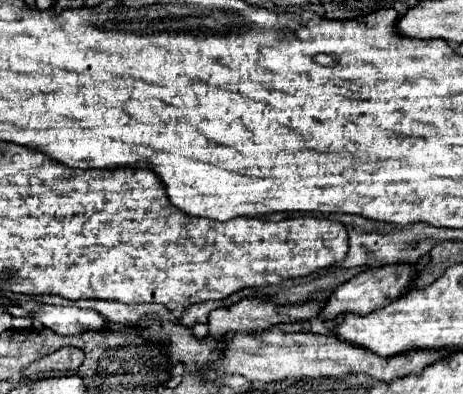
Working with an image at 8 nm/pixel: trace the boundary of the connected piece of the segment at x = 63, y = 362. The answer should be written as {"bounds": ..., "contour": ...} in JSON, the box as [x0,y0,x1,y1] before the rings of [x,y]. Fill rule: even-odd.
{"bounds":[25,347,85,375],"contour":[[[62,347],[59,351],[35,361],[29,365],[29,369],[25,369],[27,375],[31,373],[39,373],[39,371],[51,371],[51,369],[59,369],[59,371],[69,371],[69,369],[77,369],[77,365],[81,365],[85,359],[83,351],[77,347]]]}

